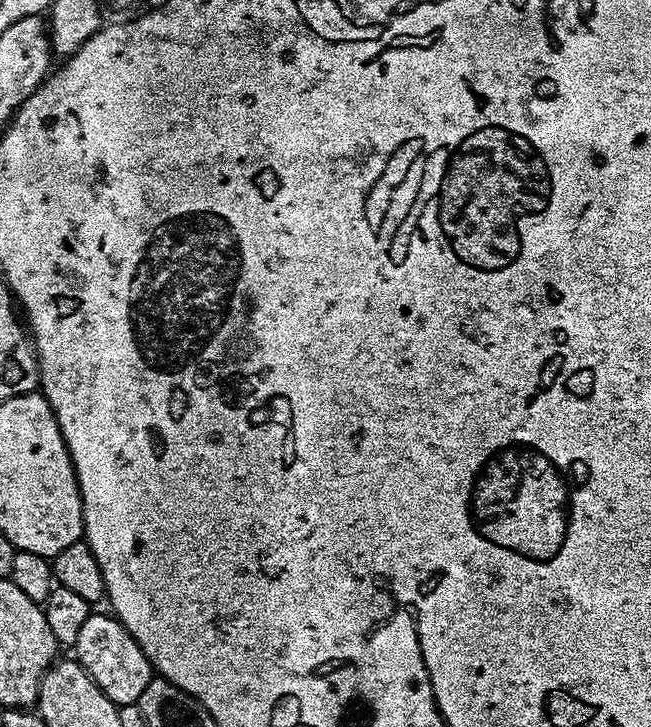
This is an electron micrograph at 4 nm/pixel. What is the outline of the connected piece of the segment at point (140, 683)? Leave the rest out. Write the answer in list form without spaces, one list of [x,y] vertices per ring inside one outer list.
[[[89,614],[78,634],[74,656],[88,671],[90,678],[94,678],[102,694],[106,694],[106,698],[110,698],[117,706],[137,703],[142,690],[146,690],[154,675],[152,664],[144,651],[136,645],[126,626],[122,626],[122,622],[111,614]]]

